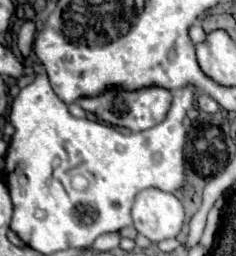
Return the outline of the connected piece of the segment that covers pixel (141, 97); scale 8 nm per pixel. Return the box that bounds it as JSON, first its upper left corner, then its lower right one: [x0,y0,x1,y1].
[78,85,172,131]

